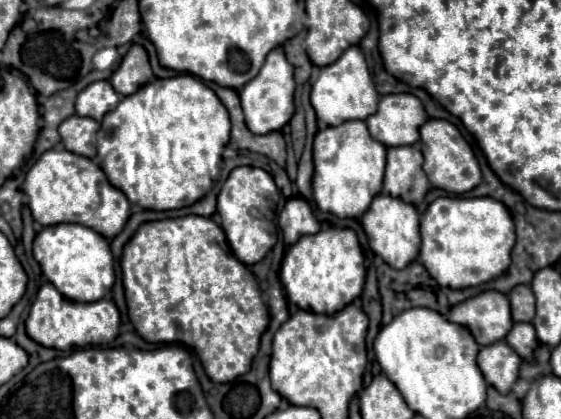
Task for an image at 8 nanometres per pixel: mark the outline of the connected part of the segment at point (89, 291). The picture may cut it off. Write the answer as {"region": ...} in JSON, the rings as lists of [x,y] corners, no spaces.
{"region":[[[60,223],[44,227],[34,239],[34,259],[40,263],[46,279],[72,301],[100,301],[112,291],[114,259],[108,241],[84,225]]]}

